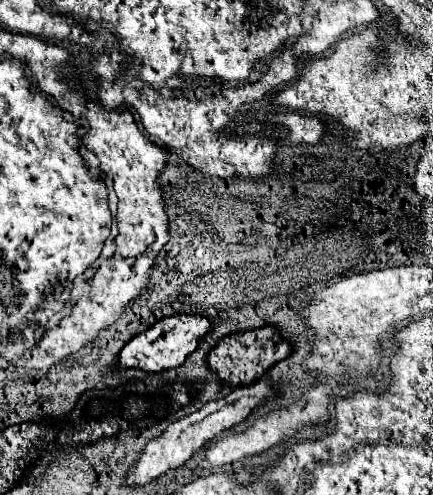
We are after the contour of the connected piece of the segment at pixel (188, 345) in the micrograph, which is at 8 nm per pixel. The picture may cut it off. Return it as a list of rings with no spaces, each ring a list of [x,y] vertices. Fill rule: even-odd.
[[[179,313],[173,317],[165,317],[165,319],[157,321],[155,325],[151,325],[145,333],[133,337],[119,353],[119,363],[123,369],[141,367],[145,371],[163,371],[163,369],[179,367],[199,347],[199,343],[205,339],[205,335],[211,331],[213,331],[213,321],[203,315]]]

